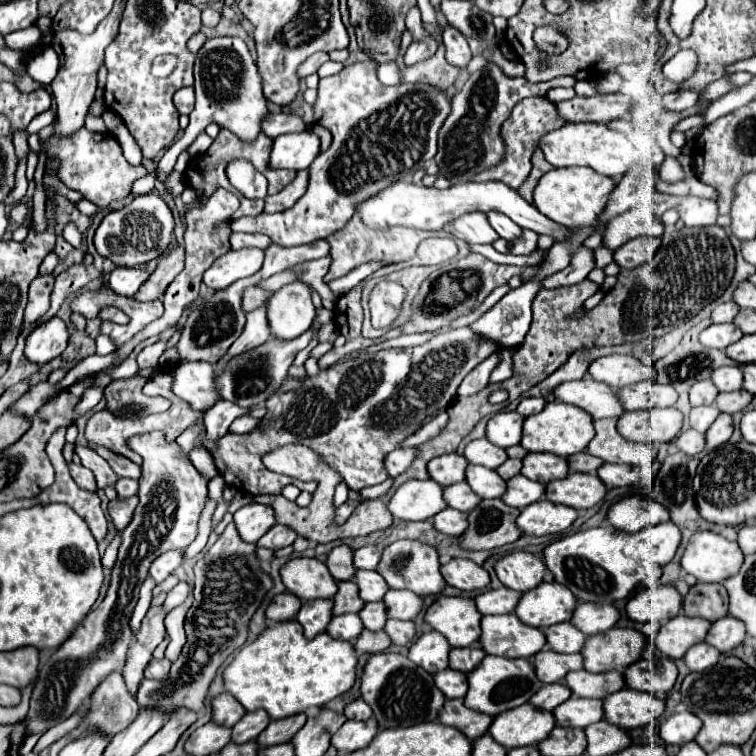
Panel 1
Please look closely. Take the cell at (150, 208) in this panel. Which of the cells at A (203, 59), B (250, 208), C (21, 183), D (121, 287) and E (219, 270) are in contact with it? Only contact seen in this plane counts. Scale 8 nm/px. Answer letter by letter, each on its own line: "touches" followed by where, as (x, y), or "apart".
A: touches (130, 201)
B: apart
C: apart
D: touches (130, 267)
E: apart

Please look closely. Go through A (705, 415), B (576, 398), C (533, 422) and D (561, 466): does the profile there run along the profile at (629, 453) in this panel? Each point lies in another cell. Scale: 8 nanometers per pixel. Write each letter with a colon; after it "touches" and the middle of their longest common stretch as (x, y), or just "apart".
A: apart
B: touches (605, 417)
C: touches (593, 436)
D: apart

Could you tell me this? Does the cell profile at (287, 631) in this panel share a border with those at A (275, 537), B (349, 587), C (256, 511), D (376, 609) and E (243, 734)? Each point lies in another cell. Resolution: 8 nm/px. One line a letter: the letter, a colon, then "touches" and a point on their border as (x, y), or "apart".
A: apart
B: apart
C: apart
D: apart
E: touches (263, 709)

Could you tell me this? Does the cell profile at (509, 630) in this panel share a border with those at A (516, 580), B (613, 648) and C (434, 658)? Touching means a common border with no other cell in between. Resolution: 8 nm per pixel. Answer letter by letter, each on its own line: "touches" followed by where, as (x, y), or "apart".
A: apart
B: apart
C: apart

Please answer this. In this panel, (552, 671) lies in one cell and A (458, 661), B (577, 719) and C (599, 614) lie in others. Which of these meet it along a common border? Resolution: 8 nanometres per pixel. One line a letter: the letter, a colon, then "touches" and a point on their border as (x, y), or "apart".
A: apart
B: apart
C: apart

